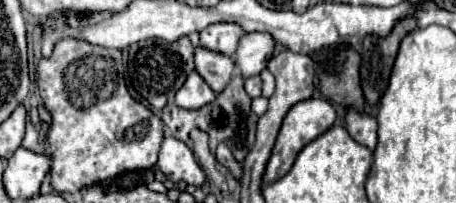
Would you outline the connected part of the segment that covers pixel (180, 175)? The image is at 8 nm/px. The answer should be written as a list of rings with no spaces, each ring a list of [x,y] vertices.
[[[167,136],[163,140],[157,166],[173,182],[183,180],[183,182],[193,184],[193,186],[201,186],[205,182],[205,174],[199,168],[189,146],[173,136]]]

